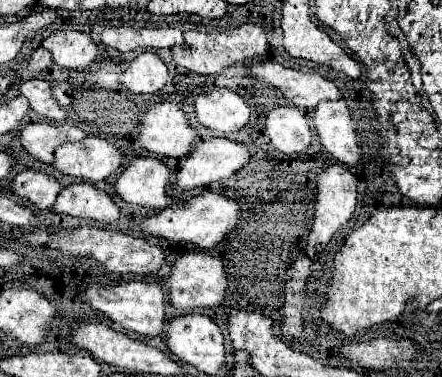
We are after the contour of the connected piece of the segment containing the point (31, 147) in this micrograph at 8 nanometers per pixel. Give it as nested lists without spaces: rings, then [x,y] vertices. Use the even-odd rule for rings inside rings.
[[[29,123],[21,129],[21,145],[41,163],[53,163],[55,149],[67,141],[83,141],[89,133],[73,125]]]

